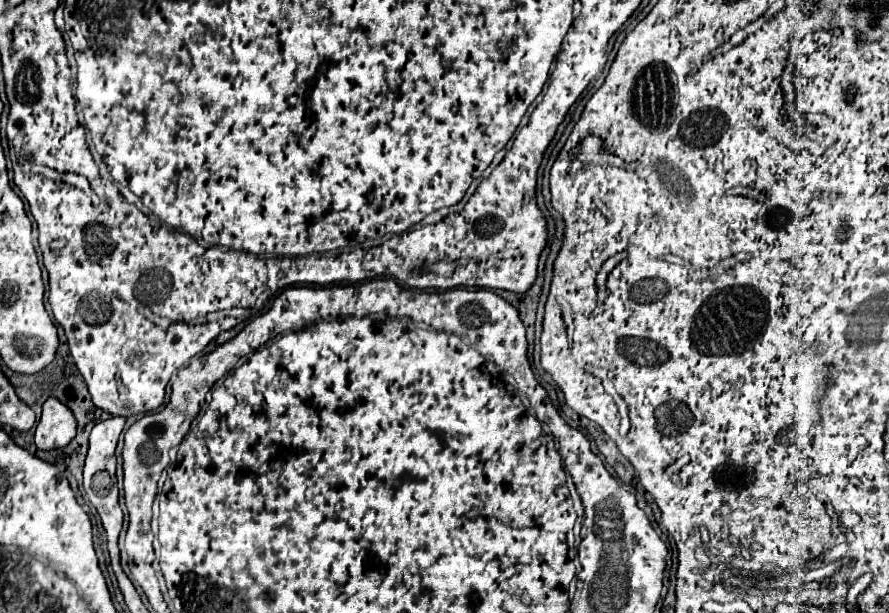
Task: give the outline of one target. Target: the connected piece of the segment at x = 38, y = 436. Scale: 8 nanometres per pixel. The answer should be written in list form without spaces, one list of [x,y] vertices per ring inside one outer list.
[[[50,396],[42,406],[40,424],[34,434],[34,442],[40,450],[64,448],[76,436],[76,420],[68,406]]]

